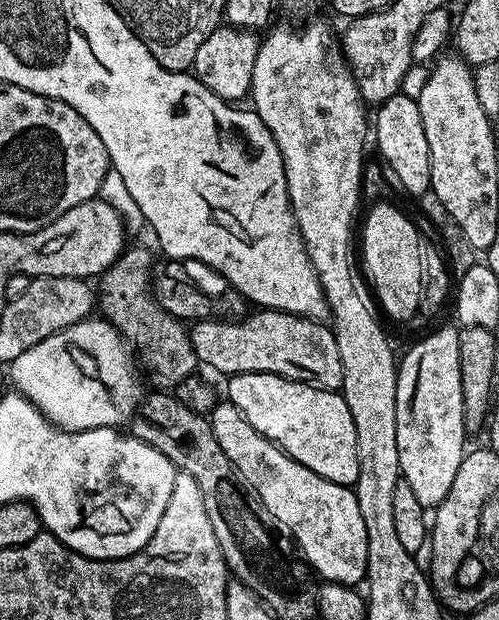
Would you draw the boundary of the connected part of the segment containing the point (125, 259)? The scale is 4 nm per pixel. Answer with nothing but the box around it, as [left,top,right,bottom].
[96,246,200,389]

